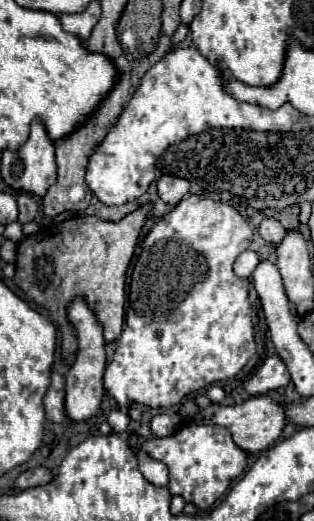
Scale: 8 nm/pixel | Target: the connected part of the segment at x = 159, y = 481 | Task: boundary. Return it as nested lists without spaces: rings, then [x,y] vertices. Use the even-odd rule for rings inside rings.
[[[134,449],[136,453],[136,459],[138,459],[138,465],[140,465],[140,471],[142,475],[154,485],[154,487],[166,487],[168,485],[168,469],[164,463],[160,461],[154,461],[150,457],[146,457],[144,453],[140,453],[138,449]]]

